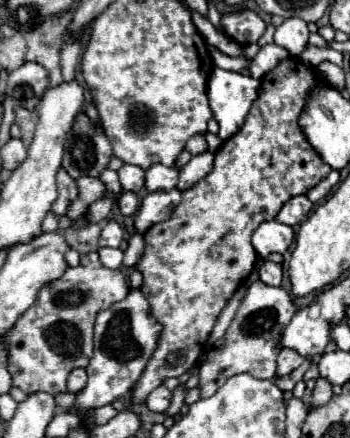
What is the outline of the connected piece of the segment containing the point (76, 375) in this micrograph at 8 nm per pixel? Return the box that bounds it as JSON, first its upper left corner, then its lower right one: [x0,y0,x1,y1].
[68,368,88,394]

